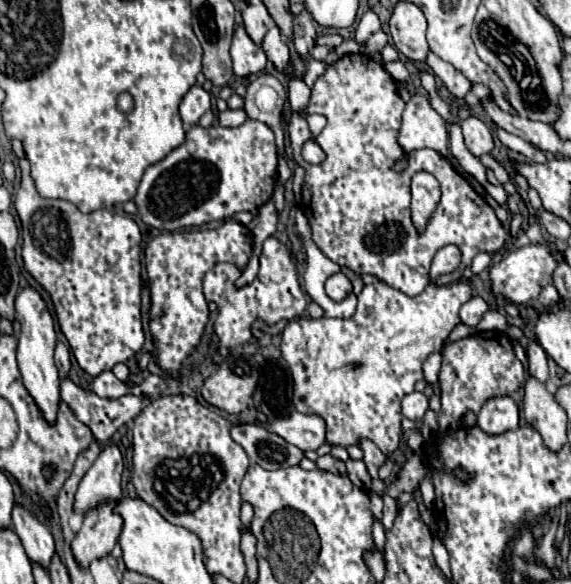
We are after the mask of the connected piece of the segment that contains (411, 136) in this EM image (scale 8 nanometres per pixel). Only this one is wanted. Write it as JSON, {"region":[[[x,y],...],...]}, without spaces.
{"region":[[[413,94],[407,102],[399,130],[399,144],[403,144],[407,152],[431,148],[443,156],[449,154],[447,122],[431,108],[427,94]]]}

